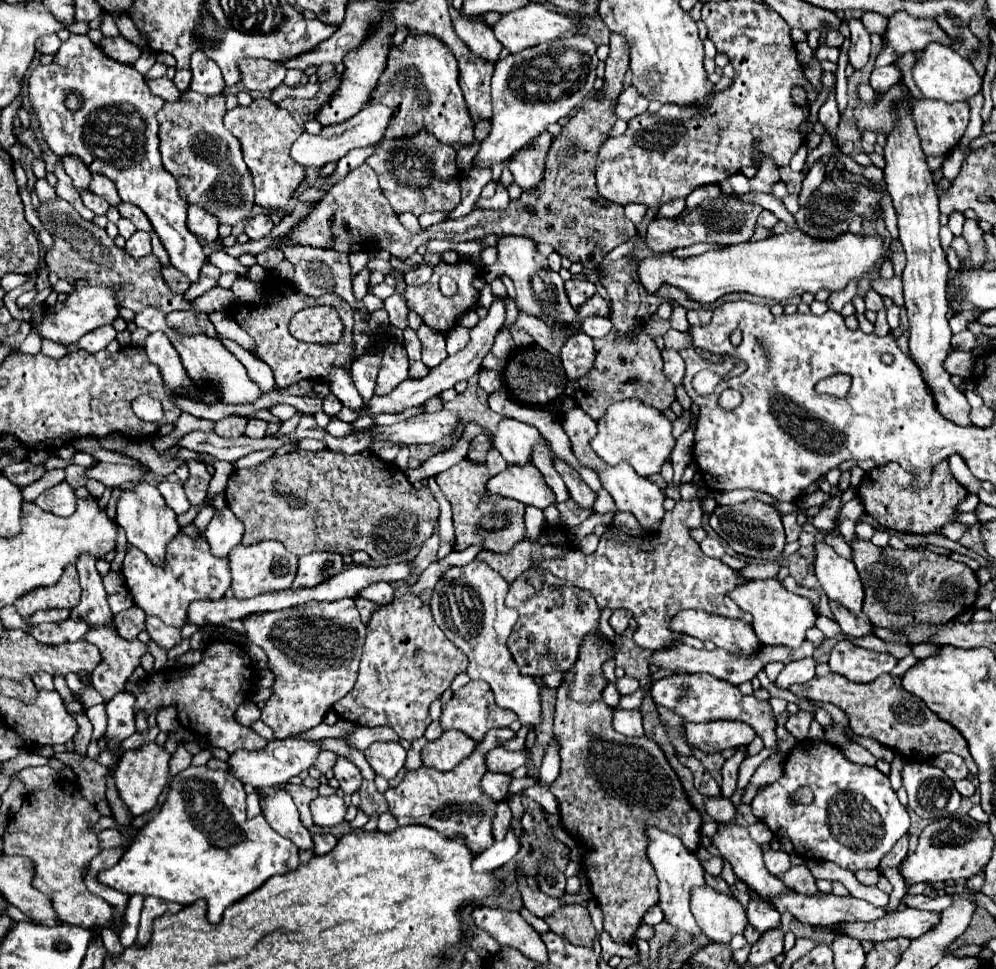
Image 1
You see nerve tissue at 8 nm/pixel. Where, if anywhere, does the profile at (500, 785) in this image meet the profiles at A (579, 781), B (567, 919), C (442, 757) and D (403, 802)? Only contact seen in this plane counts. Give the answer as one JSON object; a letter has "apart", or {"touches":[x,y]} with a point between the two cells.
{"A":"apart","B":"apart","C":"apart","D":{"touches":[484,791]}}

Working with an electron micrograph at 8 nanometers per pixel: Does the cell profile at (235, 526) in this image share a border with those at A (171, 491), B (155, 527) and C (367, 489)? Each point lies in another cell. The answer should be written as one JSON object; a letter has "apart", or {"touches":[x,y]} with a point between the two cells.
{"A":"apart","B":"apart","C":{"touches":[239,520]}}

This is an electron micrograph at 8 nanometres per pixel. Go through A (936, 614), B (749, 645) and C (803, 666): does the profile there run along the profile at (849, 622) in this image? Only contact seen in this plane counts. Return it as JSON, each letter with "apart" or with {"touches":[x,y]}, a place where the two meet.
{"A":{"touches":[867,617]},"B":"apart","C":"apart"}

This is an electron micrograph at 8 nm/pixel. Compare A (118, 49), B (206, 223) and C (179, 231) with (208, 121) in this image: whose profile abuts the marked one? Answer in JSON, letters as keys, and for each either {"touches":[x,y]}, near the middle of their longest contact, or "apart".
{"A":"apart","B":{"touches":[207,210]},"C":{"touches":[161,158]}}

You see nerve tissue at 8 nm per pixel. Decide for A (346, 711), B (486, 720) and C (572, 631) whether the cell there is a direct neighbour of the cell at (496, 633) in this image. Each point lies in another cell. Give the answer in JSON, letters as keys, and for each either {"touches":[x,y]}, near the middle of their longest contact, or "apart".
{"A":{"touches":[448,638]},"B":{"touches":[494,698]},"C":{"touches":[510,634]}}

